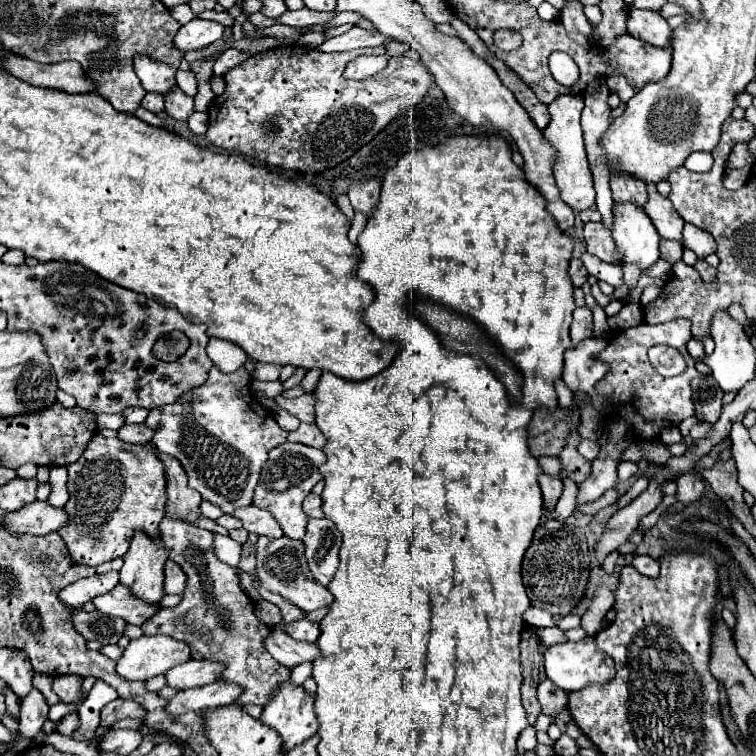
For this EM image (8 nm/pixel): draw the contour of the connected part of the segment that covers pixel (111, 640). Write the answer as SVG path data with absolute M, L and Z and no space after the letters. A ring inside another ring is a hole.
M76 610L72 616L74 628L86 638L86 640L100 640L102 644L116 644L124 630L126 630L126 620L116 618L116 616L106 616L98 610L94 612L84 612ZM88 624L88 628L86 628Z

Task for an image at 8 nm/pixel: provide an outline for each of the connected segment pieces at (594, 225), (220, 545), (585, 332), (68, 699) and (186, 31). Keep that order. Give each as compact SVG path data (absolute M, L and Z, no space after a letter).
M588 222L584 224L584 242L586 250L608 264L622 264L622 254L616 250L610 230L602 222Z
M214 536L212 550L216 552L218 560L222 560L222 562L234 566L234 568L238 568L242 546L238 542L234 542L230 536Z
M588 308L574 310L574 322L570 326L570 336L574 344L592 336L592 312Z
M76 674L54 678L52 690L58 694L60 702L66 702L66 704L76 704L86 700L86 694L82 692L82 676L76 676Z
M194 18L178 30L174 44L182 52L196 52L196 50L204 50L210 44L214 44L222 34L224 34L222 24L218 24L214 20Z

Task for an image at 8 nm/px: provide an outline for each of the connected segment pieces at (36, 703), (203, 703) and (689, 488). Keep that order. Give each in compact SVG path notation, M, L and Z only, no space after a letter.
M32 690L22 702L20 702L20 732L26 738L32 738L48 718L48 704L40 690Z
M218 680L200 688L180 690L174 698L168 700L166 712L170 714L184 714L184 712L200 712L204 708L218 708L234 704L242 694L242 686L226 680Z
M682 474L675 480L677 484L676 498L684 504L700 502L706 494L706 484L700 474Z

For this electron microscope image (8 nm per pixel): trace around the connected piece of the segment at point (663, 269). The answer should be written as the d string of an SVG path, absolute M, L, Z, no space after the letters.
M658 260L658 264L650 266L644 274L650 276L650 278L662 278L662 280L668 280L668 278L670 278L670 264L668 264L666 260Z

